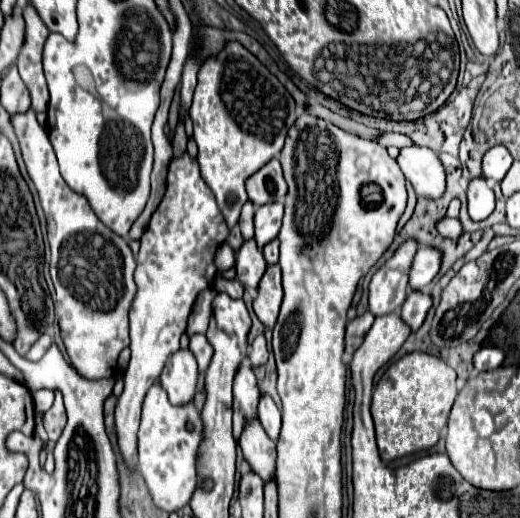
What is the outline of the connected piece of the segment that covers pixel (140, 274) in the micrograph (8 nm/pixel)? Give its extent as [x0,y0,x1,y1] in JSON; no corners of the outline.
[115,153,229,473]

